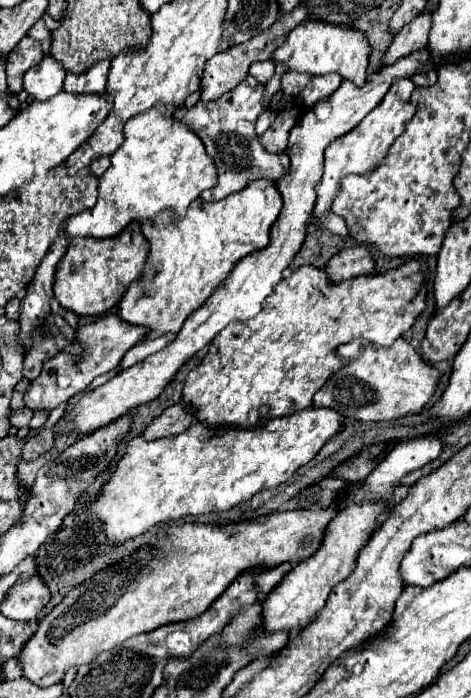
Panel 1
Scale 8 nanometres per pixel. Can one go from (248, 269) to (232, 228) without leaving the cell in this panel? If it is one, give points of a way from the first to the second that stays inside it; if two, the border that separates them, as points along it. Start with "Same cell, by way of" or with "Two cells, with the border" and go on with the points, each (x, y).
Two cells, with the border (216, 292), (216, 289), (223, 285), (223, 282), (230, 276), (232, 269), (244, 257), (261, 251), (269, 245), (270, 229), (274, 225)

